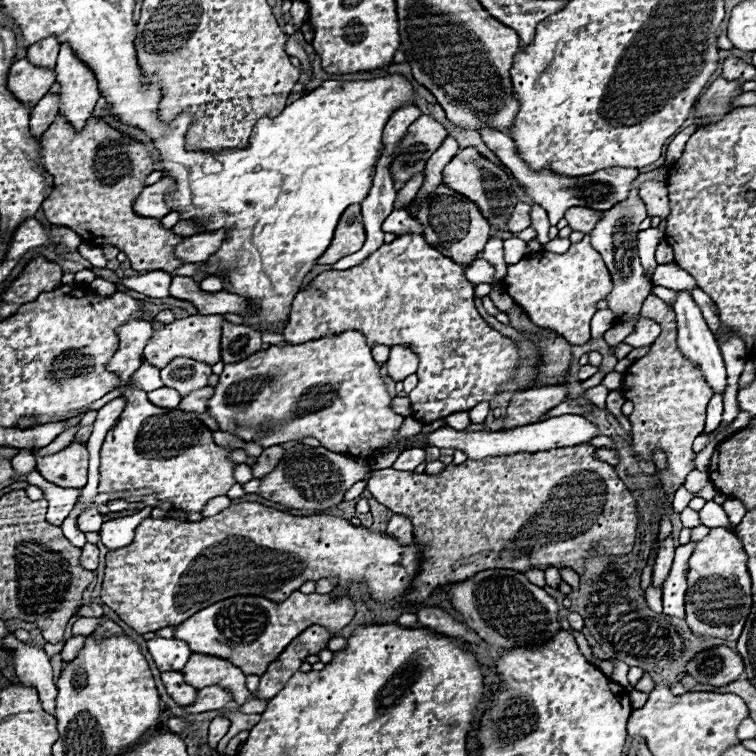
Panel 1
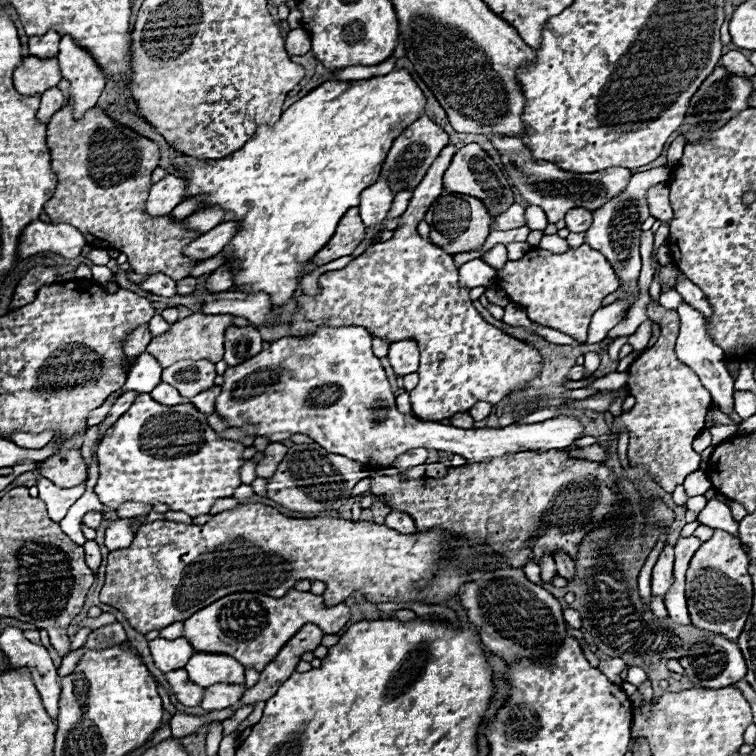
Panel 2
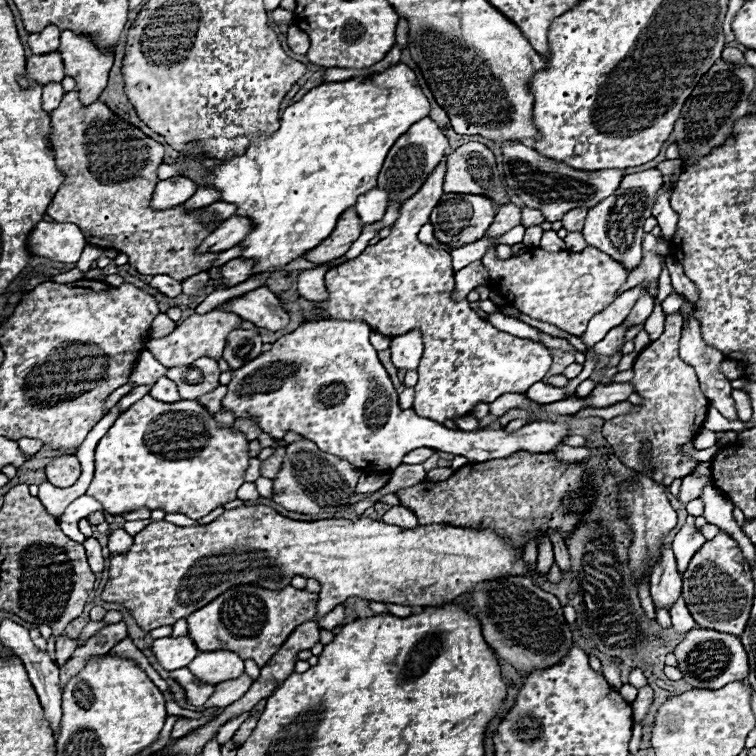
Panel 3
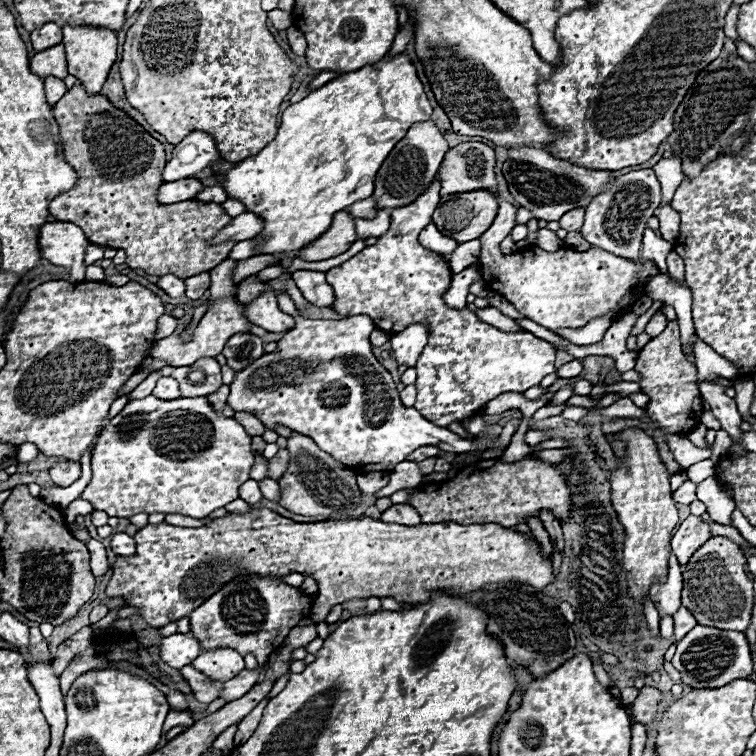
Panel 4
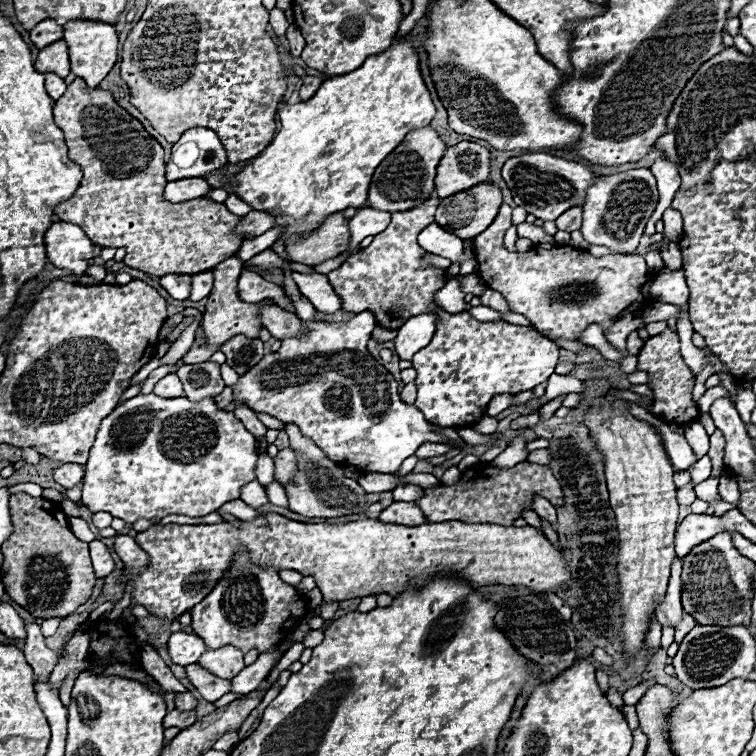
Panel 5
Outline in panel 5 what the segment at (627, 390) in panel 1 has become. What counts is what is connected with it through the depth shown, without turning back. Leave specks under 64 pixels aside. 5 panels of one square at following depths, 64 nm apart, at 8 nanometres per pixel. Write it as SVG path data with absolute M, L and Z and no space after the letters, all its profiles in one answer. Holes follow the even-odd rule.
M666 328L662 334L652 336L644 342L640 354L638 354L638 370L648 372L648 388L654 392L652 400L652 414L656 414L666 424L692 424L700 418L700 408L692 400L694 390L694 372L686 366L686 362L680 356L680 342L678 334L670 328Z

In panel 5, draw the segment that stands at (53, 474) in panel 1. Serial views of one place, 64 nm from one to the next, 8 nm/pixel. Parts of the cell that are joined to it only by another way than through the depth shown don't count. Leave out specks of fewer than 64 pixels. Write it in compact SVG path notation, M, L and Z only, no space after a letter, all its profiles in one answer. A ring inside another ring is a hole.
M62 464L60 468L54 470L54 480L64 488L76 486L82 480L82 476L84 476L84 470L80 464Z

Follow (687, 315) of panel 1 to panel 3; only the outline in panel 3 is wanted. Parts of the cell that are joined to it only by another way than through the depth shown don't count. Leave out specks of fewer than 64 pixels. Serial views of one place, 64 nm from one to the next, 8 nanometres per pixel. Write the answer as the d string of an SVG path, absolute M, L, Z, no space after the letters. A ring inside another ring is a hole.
M694 312L688 316L688 320L684 320L684 326L682 326L682 338L680 338L680 344L678 344L678 352L680 352L680 358L696 370L698 380L700 380L700 388L702 388L704 394L708 396L710 406L718 408L722 416L726 416L726 418L730 418L730 420L736 420L734 400L732 400L732 396L730 396L732 386L730 386L730 380L720 372L720 362L722 362L726 356L702 340L700 322L698 322L698 318L694 316Z

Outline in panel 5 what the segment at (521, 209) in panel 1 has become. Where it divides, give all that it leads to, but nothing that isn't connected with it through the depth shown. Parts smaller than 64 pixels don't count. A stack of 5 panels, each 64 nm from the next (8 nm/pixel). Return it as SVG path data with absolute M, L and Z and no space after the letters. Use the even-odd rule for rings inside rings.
M502 204L496 220L476 236L478 276L488 288L498 290L508 300L512 312L526 316L550 338L576 340L590 324L602 324L602 328L608 330L624 314L638 312L650 304L646 298L650 298L648 288L654 276L648 274L650 270L646 268L644 256L592 256L586 250L576 250L570 245L550 250L534 247L528 252L508 252L504 250L502 238L510 226L512 208ZM550 258L554 262L550 262Z

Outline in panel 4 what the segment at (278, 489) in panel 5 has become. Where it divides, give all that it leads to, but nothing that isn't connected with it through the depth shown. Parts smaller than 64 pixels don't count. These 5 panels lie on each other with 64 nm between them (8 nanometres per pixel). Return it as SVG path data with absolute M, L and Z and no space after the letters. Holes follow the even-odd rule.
M266 478L266 480L258 482L258 484L260 484L260 490L262 490L264 498L268 498L268 500L272 500L272 502L278 502L278 500L280 500L280 490L278 490L278 482L274 482L274 480Z

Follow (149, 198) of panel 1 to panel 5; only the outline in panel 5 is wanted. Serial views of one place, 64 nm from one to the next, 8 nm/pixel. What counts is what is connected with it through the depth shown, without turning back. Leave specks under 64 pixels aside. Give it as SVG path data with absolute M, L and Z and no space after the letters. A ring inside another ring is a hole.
M204 178L174 180L172 184L166 184L164 200L168 200L168 202L186 202L186 200L202 198L208 190L212 190L212 186L208 186L208 182Z

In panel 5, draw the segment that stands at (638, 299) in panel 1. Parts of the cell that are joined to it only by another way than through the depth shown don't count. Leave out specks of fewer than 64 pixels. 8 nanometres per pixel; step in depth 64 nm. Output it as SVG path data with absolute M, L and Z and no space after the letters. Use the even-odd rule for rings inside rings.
M636 168L622 174L602 176L592 188L588 188L588 198L584 202L584 222L582 236L586 242L608 246L614 252L632 254L638 248L644 226L658 204L658 188L652 172L648 168Z

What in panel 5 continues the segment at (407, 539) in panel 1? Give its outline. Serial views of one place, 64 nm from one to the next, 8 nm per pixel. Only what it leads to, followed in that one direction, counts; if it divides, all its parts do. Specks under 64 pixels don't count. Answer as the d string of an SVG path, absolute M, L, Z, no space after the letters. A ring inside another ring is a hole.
M394 502L386 510L382 510L380 520L386 524L402 524L402 526L418 526L424 524L424 514L412 502Z

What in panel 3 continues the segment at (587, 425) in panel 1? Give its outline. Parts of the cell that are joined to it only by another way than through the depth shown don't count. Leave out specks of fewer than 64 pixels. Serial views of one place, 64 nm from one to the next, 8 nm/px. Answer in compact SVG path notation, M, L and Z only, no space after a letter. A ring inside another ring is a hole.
M318 320L318 322L304 322L304 324L300 324L294 332L290 332L290 334L278 338L278 340L272 344L272 350L270 350L270 352L262 352L256 360L250 360L250 362L244 364L242 368L230 370L232 380L230 380L230 384L226 386L228 392L226 392L226 396L222 398L222 410L232 412L234 418L250 418L250 420L254 420L254 422L260 426L260 430L266 432L266 434L270 434L274 440L282 440L286 432L298 432L298 434L302 434L304 438L316 442L320 450L324 450L324 452L328 452L328 454L334 454L334 456L340 456L340 458L346 458L348 462L356 464L356 468L378 468L378 470L374 470L374 472L394 470L396 466L400 466L400 460L402 460L408 452L412 452L412 450L416 450L416 448L432 448L432 450L442 450L442 452L456 454L456 456L466 456L472 464L476 464L476 462L486 462L486 460L494 460L494 458L506 458L506 456L510 456L510 454L514 454L514 452L520 452L520 450L528 450L528 452L536 452L536 454L540 454L540 452L554 452L554 450L564 442L564 438L570 436L570 426L566 426L566 424L562 424L562 422L530 422L530 424L526 424L526 426L522 426L520 430L514 430L514 432L506 432L504 428L500 428L500 430L480 428L480 430L474 430L474 432L464 432L464 430L452 430L452 428L446 428L444 424L438 424L438 422L434 422L434 420L416 416L414 410L400 410L400 406L398 406L398 394L396 394L396 390L394 390L394 386L392 386L392 380L390 380L388 372L386 372L384 366L380 364L380 360L378 360L378 356L376 356L376 350L374 350L372 344L370 344L370 334L372 334L372 330L370 330L368 324L364 324L364 322Z

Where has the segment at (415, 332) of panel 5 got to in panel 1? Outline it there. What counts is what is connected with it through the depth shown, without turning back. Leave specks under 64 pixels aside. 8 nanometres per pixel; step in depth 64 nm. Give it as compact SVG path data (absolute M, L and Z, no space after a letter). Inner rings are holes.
M390 348L390 358L386 362L386 374L392 378L392 382L402 382L410 374L416 374L418 360L416 354L408 348Z

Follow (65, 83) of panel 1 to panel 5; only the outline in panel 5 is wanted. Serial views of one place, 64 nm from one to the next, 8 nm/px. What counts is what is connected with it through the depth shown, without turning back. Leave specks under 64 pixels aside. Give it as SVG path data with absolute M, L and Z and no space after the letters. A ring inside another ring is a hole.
M72 20L64 24L64 40L68 44L70 54L70 70L78 78L82 78L88 88L98 88L100 82L106 78L106 74L112 70L112 66L118 60L118 34L112 24L92 22L92 20Z

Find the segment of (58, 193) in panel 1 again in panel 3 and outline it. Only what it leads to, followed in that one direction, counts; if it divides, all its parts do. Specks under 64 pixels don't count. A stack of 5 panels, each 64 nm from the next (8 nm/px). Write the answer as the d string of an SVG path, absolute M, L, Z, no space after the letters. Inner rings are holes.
M74 90L62 98L60 106L50 114L50 120L50 144L54 148L54 160L58 170L62 170L66 176L64 184L60 186L46 210L46 214L54 222L70 222L80 226L80 230L88 238L86 242L92 246L124 252L128 256L128 264L134 266L140 274L168 274L174 280L186 280L212 266L216 254L196 254L196 244L200 244L200 240L204 240L204 236L208 236L208 232L212 232L220 222L202 226L198 222L200 210L184 212L182 206L176 206L168 212L152 212L152 208L148 208L154 186L158 182L156 170L164 158L162 144L112 114L104 102L94 102L84 108L78 100L78 92Z

